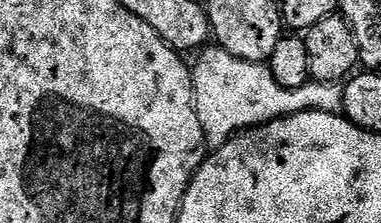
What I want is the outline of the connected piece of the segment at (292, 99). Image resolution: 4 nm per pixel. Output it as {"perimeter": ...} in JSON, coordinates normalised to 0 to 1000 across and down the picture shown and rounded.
{"perimeter":[[[572,206],[535,211],[520,251],[522,274],[507,287],[501,363],[512,408],[517,529],[528,529],[528,583],[546,668],[577,664],[651,574],[682,574],[688,556],[732,538],[743,520],[793,502],[898,507],[898,372],[811,368],[780,404],[759,404],[738,386],[727,350],[717,350],[698,283],[643,278]]]}

